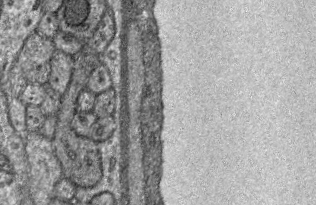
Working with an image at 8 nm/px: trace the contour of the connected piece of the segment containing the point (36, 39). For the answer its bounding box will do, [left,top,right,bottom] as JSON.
[17,31,55,85]

